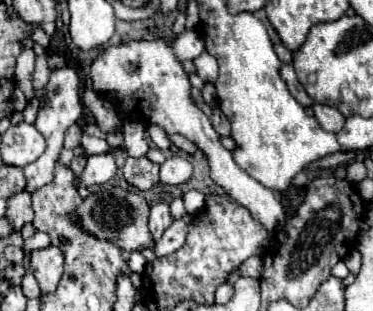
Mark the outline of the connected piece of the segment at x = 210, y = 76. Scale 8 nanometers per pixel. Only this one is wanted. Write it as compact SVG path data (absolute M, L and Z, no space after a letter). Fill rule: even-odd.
M207 51L195 59L195 65L197 65L197 75L199 75L205 83L213 83L213 81L217 79L217 75L219 75L217 59L215 59L213 55L209 55Z

